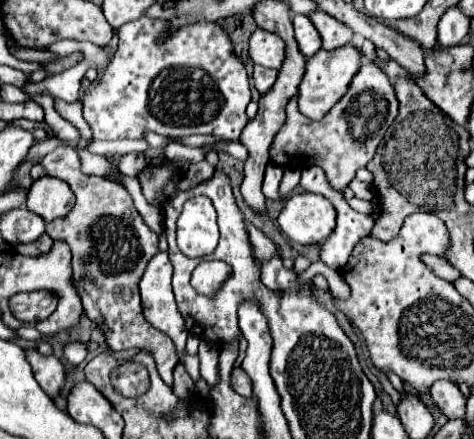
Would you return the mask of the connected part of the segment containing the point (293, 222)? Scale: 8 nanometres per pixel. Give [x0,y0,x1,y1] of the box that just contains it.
[279,194,335,244]

